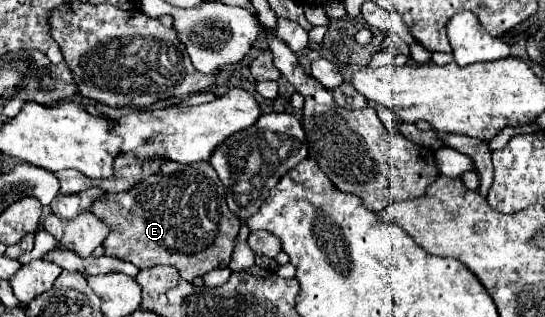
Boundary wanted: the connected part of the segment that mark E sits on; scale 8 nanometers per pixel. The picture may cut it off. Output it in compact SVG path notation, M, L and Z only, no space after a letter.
M171 161L141 185L97 199L91 211L111 229L103 241L105 255L131 261L139 269L171 265L185 281L227 267L241 229L241 221L229 211L223 185L209 161L189 165Z

